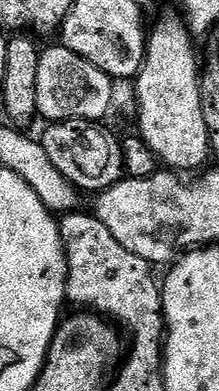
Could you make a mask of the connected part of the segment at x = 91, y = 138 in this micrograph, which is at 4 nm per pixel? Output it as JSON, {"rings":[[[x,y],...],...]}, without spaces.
{"rings":[[[54,121],[47,126],[42,144],[50,163],[81,191],[89,189],[92,195],[125,180],[124,146],[121,138],[104,130],[103,124],[94,121]]]}

